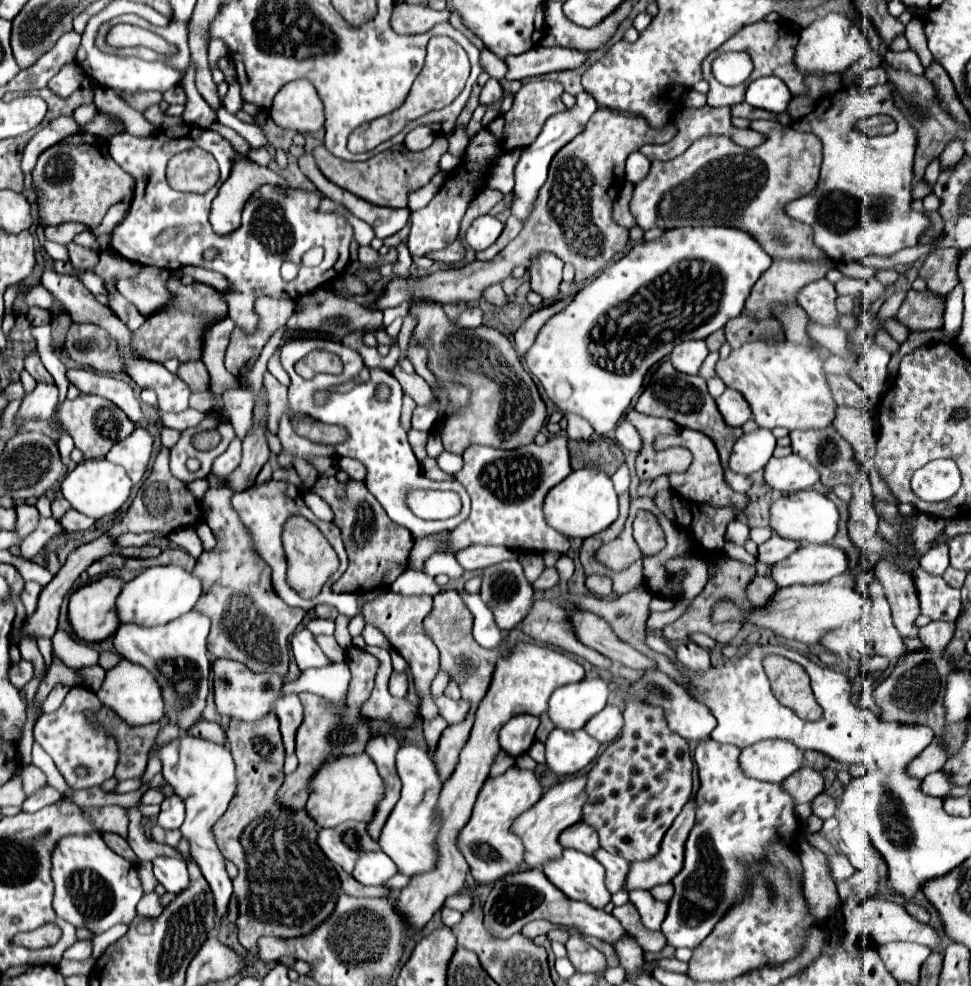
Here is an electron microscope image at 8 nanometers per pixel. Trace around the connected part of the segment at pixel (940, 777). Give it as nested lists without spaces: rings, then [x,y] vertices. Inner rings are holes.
[[[932,772],[922,780],[922,792],[928,796],[946,796],[954,786],[950,780],[946,780],[944,772]]]

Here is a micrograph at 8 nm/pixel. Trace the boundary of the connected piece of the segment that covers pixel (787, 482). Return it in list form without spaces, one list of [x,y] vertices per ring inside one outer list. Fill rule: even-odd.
[[[796,454],[774,458],[764,468],[764,482],[780,492],[798,492],[818,482],[816,468]]]

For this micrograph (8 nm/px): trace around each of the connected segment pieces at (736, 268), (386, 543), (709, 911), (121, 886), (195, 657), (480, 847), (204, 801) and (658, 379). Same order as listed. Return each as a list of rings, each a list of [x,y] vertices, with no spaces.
[[[724,226],[670,228],[670,230],[666,230],[666,232],[664,232],[660,238],[656,238],[656,240],[650,240],[650,242],[642,240],[642,242],[634,244],[632,250],[630,250],[626,256],[622,256],[618,262],[606,266],[606,268],[602,270],[602,274],[600,274],[596,280],[592,280],[588,286],[584,286],[584,288],[576,294],[576,298],[574,298],[562,312],[558,312],[556,316],[552,316],[552,318],[540,328],[540,332],[538,332],[538,336],[536,336],[536,340],[534,340],[534,344],[532,344],[532,348],[526,352],[526,356],[524,356],[524,358],[526,358],[526,364],[528,364],[530,372],[532,372],[532,374],[540,380],[540,384],[544,386],[548,398],[550,398],[560,410],[574,412],[574,414],[586,418],[586,420],[590,422],[590,426],[594,428],[594,432],[604,436],[604,434],[608,434],[608,432],[612,432],[612,430],[616,428],[618,420],[622,418],[622,414],[624,414],[626,408],[630,406],[632,398],[640,392],[646,372],[648,372],[656,362],[660,362],[662,358],[666,358],[666,356],[672,352],[672,348],[674,348],[676,344],[680,344],[680,342],[684,342],[684,340],[704,340],[704,338],[710,336],[712,332],[724,328],[728,320],[740,316],[740,312],[742,312],[742,308],[744,308],[744,302],[746,302],[746,298],[750,296],[752,286],[754,286],[756,280],[770,268],[770,264],[772,264],[772,258],[758,246],[758,242],[756,242],[754,238],[750,238],[750,236],[748,236],[746,232],[742,232],[742,230],[736,230],[736,228],[730,230],[730,228],[724,228]]]
[[[334,476],[318,478],[314,492],[332,508],[336,516],[334,524],[342,532],[350,560],[348,570],[334,584],[334,592],[368,592],[374,588],[388,588],[408,568],[408,554],[412,550],[410,530],[394,524],[388,518],[378,500],[368,492],[364,482],[352,480],[348,484],[342,484]]]
[[[704,740],[694,750],[694,760],[698,764],[700,774],[700,790],[698,790],[698,820],[692,828],[686,842],[686,858],[684,868],[674,876],[674,896],[668,906],[668,916],[662,922],[662,934],[666,944],[674,948],[696,948],[714,928],[714,924],[722,918],[722,914],[736,904],[746,892],[746,874],[748,870],[740,864],[740,860],[752,862],[760,860],[766,854],[766,844],[780,840],[782,844],[794,844],[798,834],[798,818],[794,814],[792,798],[780,788],[780,784],[764,784],[758,780],[750,780],[738,772],[738,756],[740,750],[730,744],[718,744],[716,740]]]
[[[100,832],[64,836],[52,852],[52,882],[54,882],[54,912],[58,918],[70,922],[76,928],[86,926],[92,934],[102,934],[114,924],[130,924],[136,918],[136,904],[142,898],[142,884],[136,866],[118,856],[104,842]]]
[[[188,612],[158,628],[138,628],[134,624],[120,626],[114,634],[116,652],[144,666],[158,682],[164,700],[164,718],[170,724],[178,724],[182,732],[202,720],[208,698],[208,672],[210,660],[206,650],[206,638],[210,632],[210,618],[198,612]]]
[[[518,766],[508,768],[496,778],[488,778],[478,794],[470,822],[462,828],[458,836],[458,848],[466,858],[470,872],[476,882],[488,884],[494,882],[524,864],[524,846],[522,840],[510,832],[510,824],[518,814],[526,812],[542,796],[542,786],[536,780],[532,770],[520,770]]]
[[[180,734],[178,738],[156,744],[156,756],[162,762],[162,776],[174,788],[174,792],[186,804],[186,820],[182,824],[182,836],[190,842],[190,854],[194,862],[200,866],[204,878],[208,880],[214,900],[216,900],[216,922],[226,914],[228,900],[232,896],[232,880],[226,874],[224,856],[214,840],[214,824],[226,812],[234,792],[236,792],[236,768],[228,746],[220,746],[202,738],[194,738],[190,734]]]
[[[668,360],[662,362],[660,368],[654,372],[652,384],[642,392],[642,396],[638,398],[634,408],[638,412],[650,414],[650,416],[670,418],[676,424],[680,424],[682,428],[692,428],[692,430],[698,430],[698,432],[706,434],[716,444],[724,468],[726,468],[726,462],[728,462],[728,456],[730,456],[730,450],[732,450],[734,442],[744,434],[742,428],[726,426],[726,422],[722,420],[722,416],[720,416],[720,412],[716,408],[714,398],[706,390],[706,380],[704,378],[688,376],[688,374],[678,372],[678,370],[674,370],[674,366]]]

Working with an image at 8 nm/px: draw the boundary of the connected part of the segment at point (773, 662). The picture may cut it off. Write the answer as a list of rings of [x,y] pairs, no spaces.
[[[766,656],[764,658],[764,670],[770,678],[774,696],[788,708],[792,708],[800,718],[806,720],[806,712],[809,712],[810,721],[822,718],[822,709],[814,700],[810,678],[806,670],[784,658],[784,656]]]

